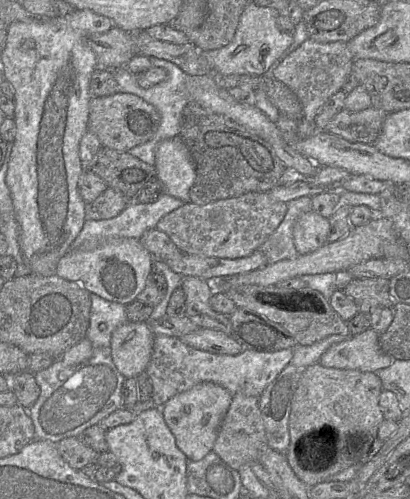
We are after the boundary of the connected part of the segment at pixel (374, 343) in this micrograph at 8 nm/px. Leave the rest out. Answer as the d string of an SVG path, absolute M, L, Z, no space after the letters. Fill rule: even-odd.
M369 327L364 332L332 345L318 363L327 368L373 372L389 367L393 359L380 346L380 335Z

